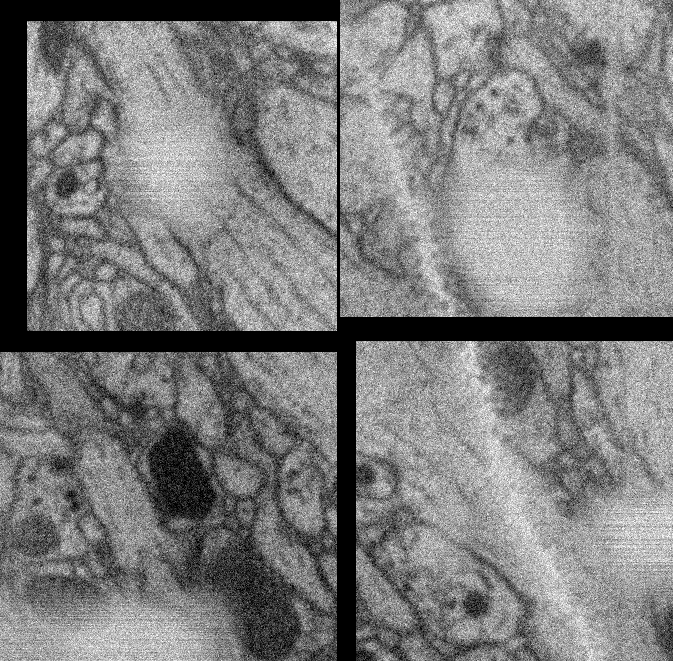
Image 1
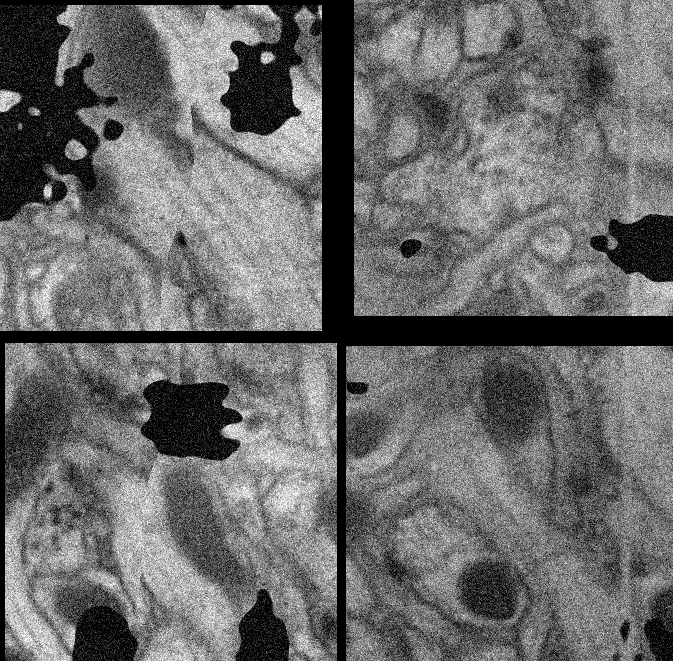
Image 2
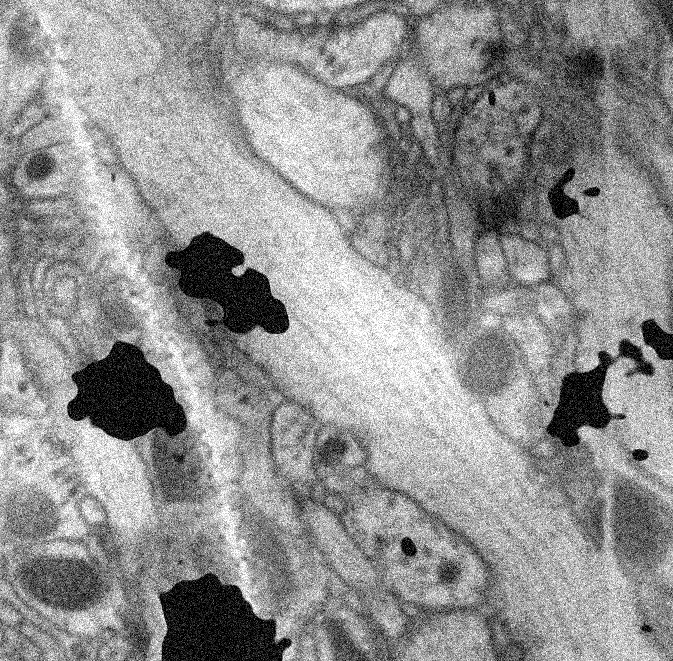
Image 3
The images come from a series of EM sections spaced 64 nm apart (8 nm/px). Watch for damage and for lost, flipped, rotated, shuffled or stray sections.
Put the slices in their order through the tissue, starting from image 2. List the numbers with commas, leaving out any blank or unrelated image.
2, 1, 3

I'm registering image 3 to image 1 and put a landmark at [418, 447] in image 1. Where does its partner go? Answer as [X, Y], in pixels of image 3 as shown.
[390, 414]

